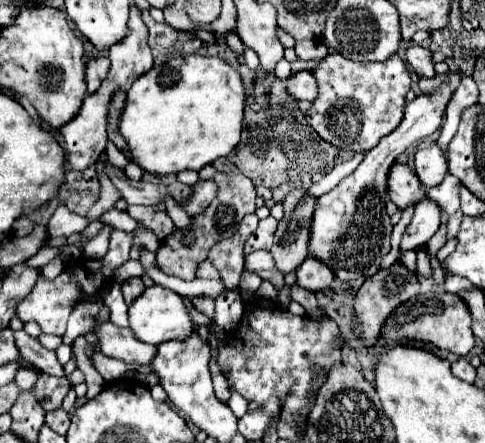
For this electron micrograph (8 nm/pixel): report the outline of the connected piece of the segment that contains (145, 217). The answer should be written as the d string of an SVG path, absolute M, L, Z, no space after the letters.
M159 204L159 210L149 206L129 206L129 214L133 220L137 220L139 226L155 232L159 240L167 238L173 232L173 222L165 212L165 204Z

